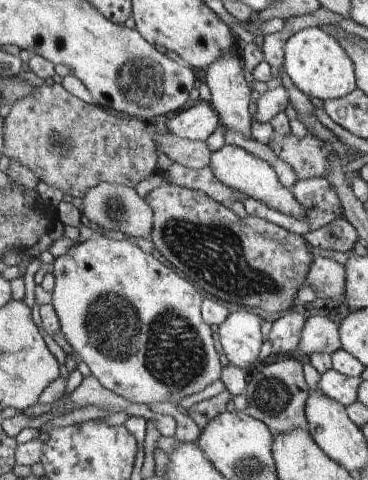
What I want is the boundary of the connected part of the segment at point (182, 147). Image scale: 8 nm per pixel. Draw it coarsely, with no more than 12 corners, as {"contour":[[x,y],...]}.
{"contour":[[156,132],[160,151],[184,167],[211,162],[205,142]]}

